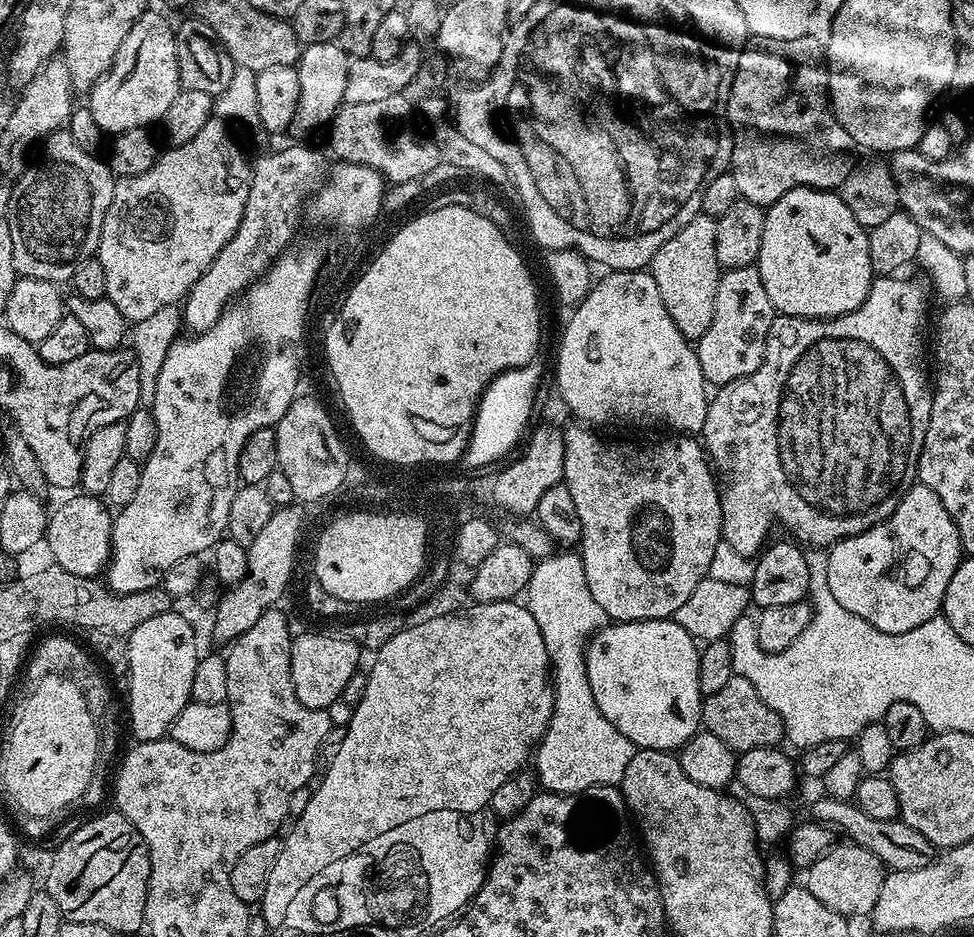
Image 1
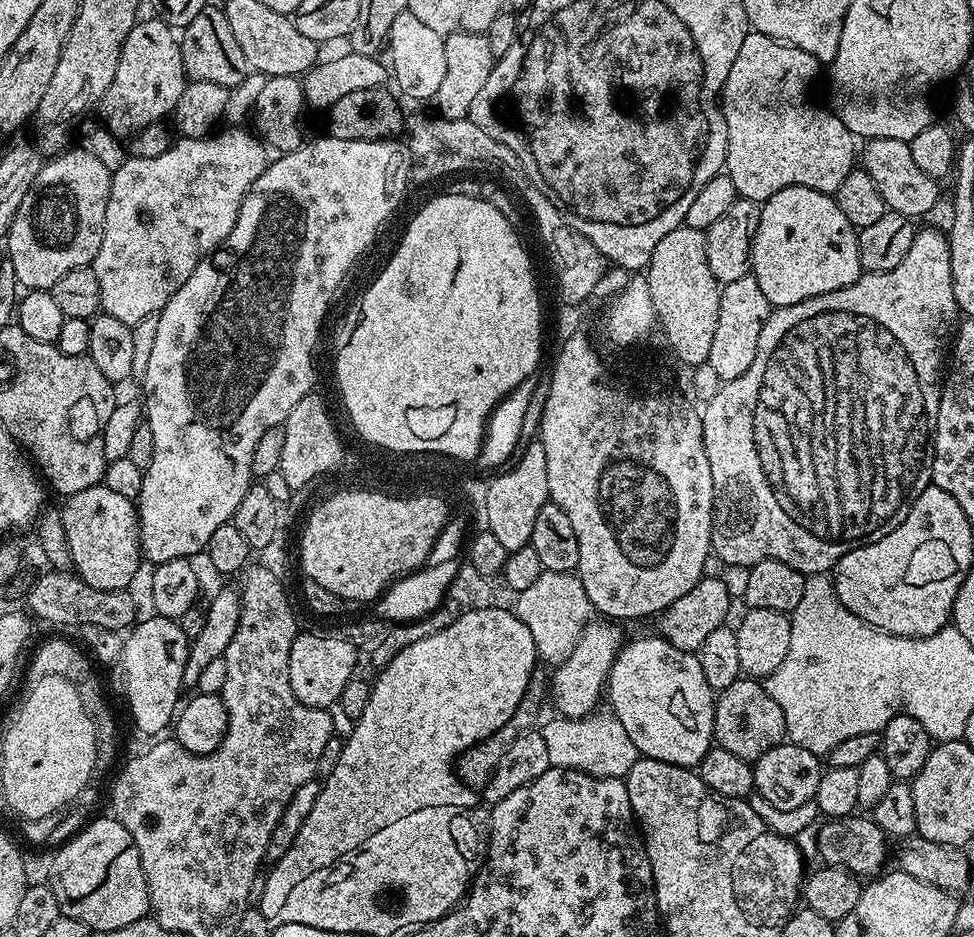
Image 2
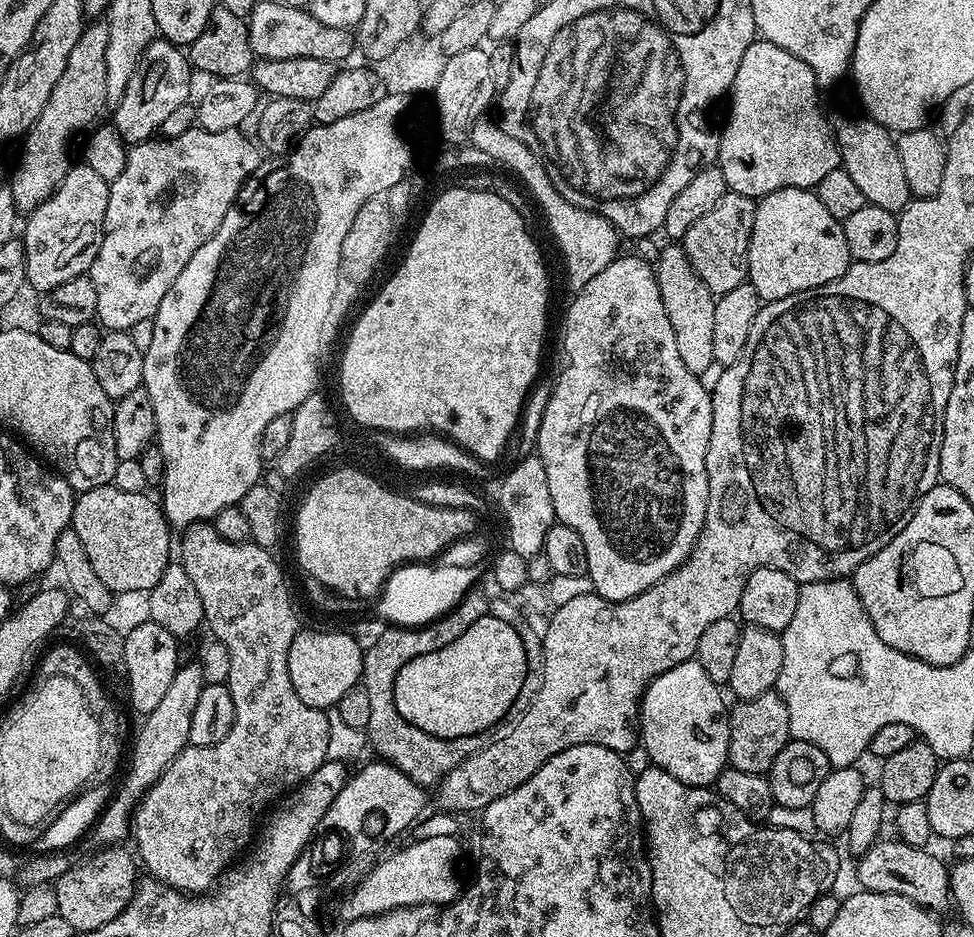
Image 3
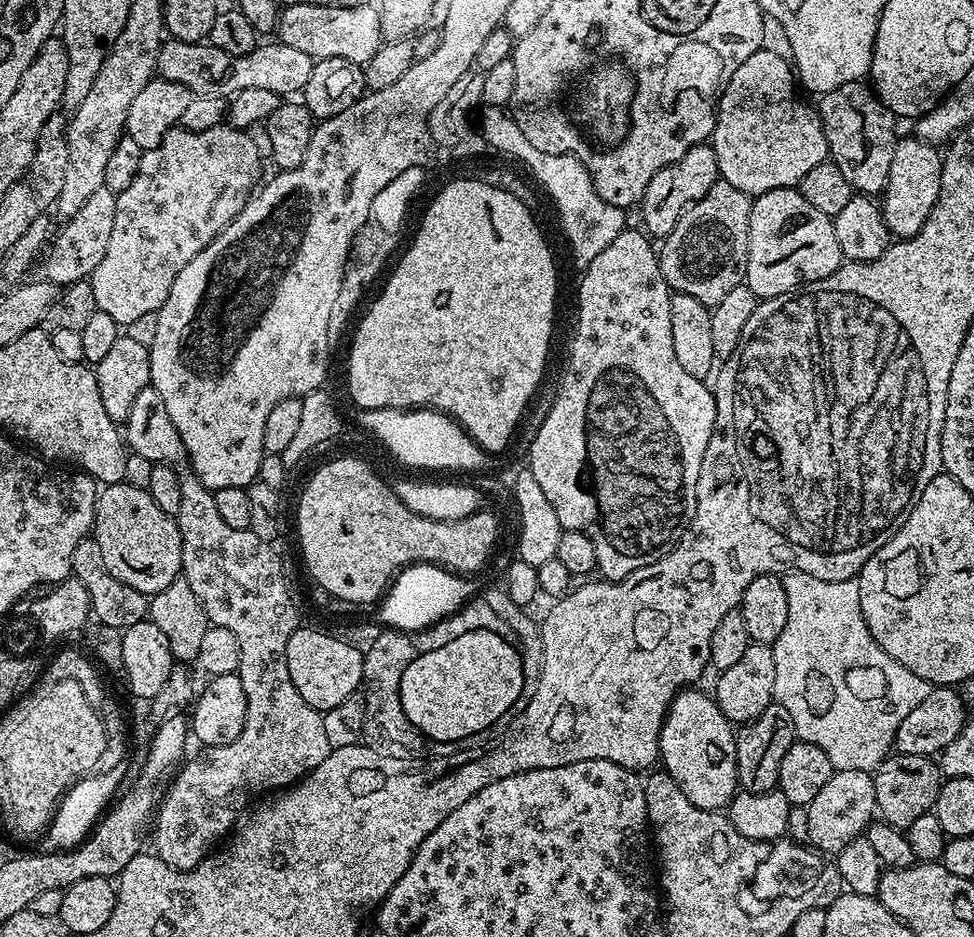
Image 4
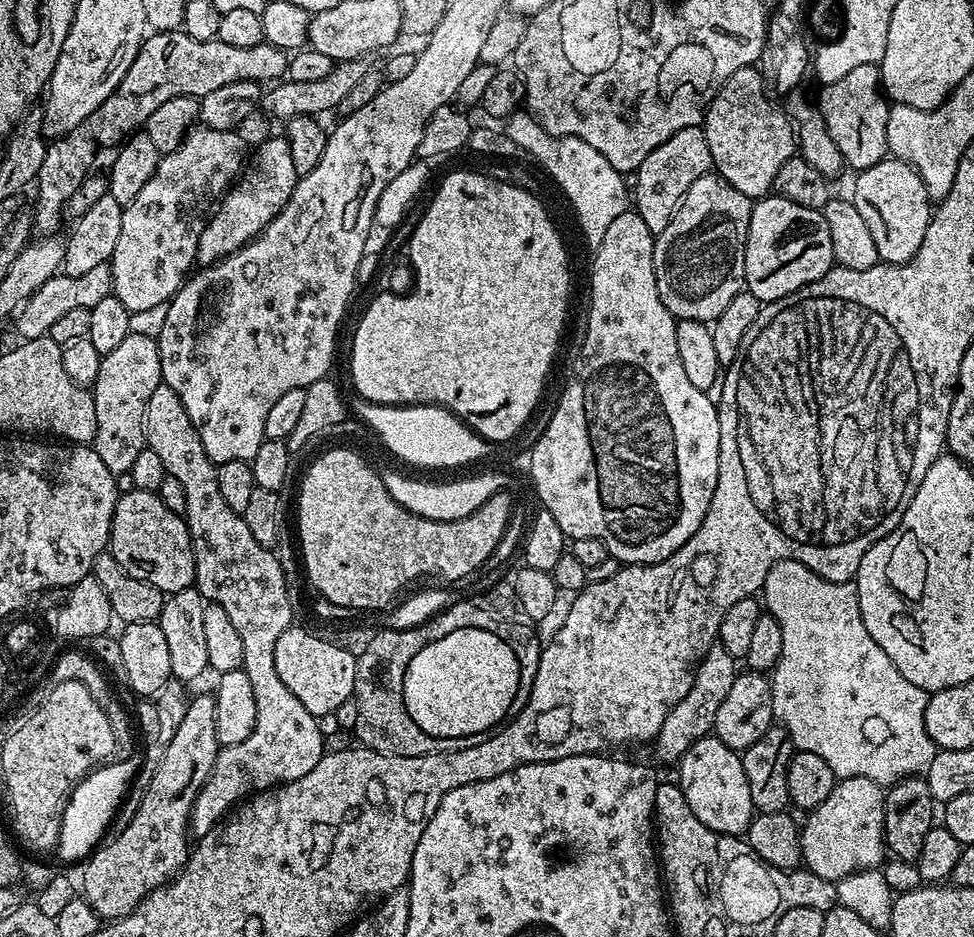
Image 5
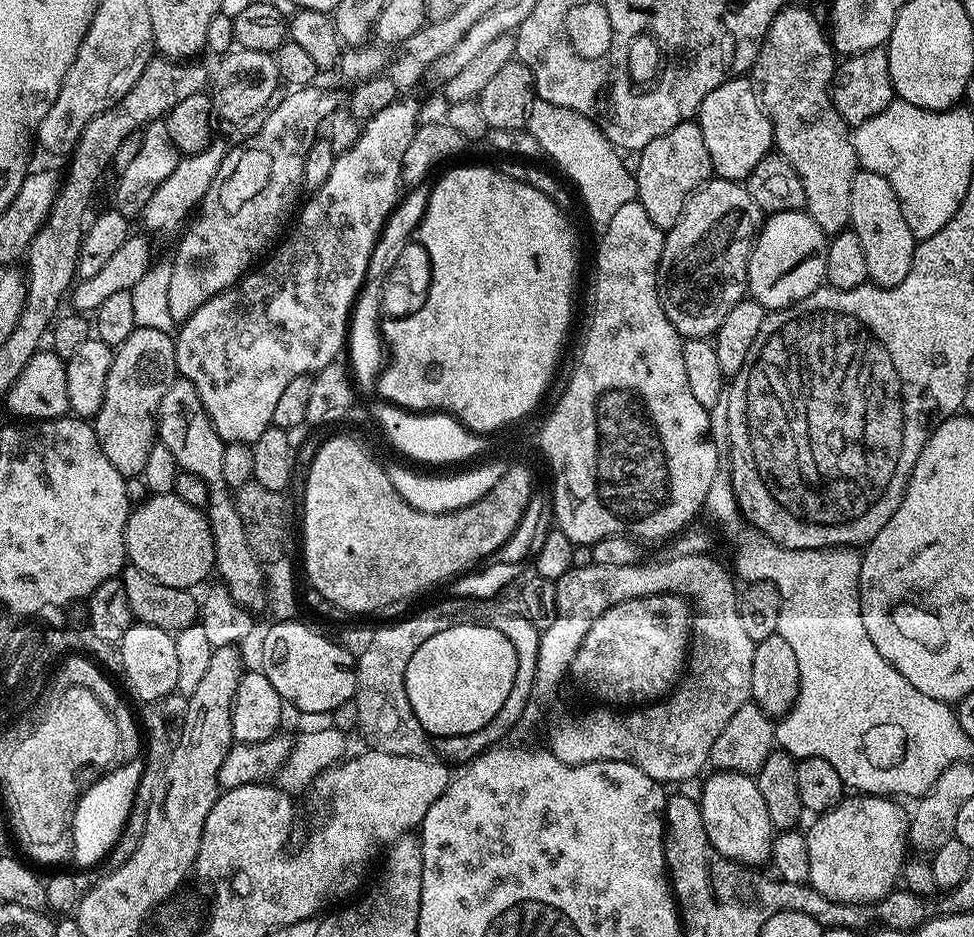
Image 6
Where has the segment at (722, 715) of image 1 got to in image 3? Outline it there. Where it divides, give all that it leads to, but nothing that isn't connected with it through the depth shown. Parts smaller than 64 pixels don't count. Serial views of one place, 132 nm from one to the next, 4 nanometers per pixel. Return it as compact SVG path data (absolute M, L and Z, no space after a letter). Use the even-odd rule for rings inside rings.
M773 690L766 694L758 694L749 700L741 700L733 703L728 718L730 722L730 750L728 751L728 764L738 770L746 770L746 774L765 775L774 766L774 758L790 739L790 714L786 702L782 702L779 692Z

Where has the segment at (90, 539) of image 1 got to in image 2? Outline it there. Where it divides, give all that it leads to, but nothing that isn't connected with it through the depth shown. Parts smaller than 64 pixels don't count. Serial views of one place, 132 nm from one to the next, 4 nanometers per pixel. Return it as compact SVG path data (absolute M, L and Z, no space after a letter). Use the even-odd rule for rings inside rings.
M103 482L90 486L86 490L78 490L78 494L67 497L63 501L64 508L59 509L62 526L66 530L66 542L70 542L70 554L75 575L85 580L94 590L127 589L128 583L136 576L142 565L140 551L140 517L137 505L130 498L122 498L122 494L114 494Z

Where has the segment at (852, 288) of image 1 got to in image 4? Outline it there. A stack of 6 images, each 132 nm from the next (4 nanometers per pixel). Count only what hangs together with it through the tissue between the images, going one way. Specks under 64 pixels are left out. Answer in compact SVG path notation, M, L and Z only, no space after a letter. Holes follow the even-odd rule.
M779 188L755 197L748 223L748 271L746 282L758 298L767 298L794 292L797 288L826 278L840 268L842 257L838 238L834 234L833 217L822 214L822 210L810 206L796 188Z

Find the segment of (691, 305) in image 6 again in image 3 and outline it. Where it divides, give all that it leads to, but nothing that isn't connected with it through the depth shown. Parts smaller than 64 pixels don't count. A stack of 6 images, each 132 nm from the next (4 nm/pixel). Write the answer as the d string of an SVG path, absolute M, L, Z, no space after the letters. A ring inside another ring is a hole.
M729 190L710 214L702 214L702 218L686 230L682 241L686 258L690 266L694 266L698 278L702 278L714 294L734 290L734 286L742 286L748 279L748 243L756 205L753 197Z

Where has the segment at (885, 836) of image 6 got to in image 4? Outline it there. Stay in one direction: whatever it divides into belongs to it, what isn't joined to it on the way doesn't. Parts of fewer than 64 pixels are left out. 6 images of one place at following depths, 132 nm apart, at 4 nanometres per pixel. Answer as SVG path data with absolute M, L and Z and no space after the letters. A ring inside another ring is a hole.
M862 770L833 771L830 782L818 790L814 802L806 805L809 814L809 836L807 843L817 853L841 852L852 840L859 840L865 835L864 827L877 815L876 791L872 781L872 772Z

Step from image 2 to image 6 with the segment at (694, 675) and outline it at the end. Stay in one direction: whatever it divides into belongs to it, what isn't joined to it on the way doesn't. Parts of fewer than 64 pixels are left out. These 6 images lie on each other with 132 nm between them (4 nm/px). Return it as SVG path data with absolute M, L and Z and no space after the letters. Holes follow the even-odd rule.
M741 772L711 773L713 776L704 784L698 795L698 807L702 822L714 850L727 860L745 866L764 866L769 863L772 854L774 829L770 814L766 814L766 801L758 791L755 779L743 776Z

